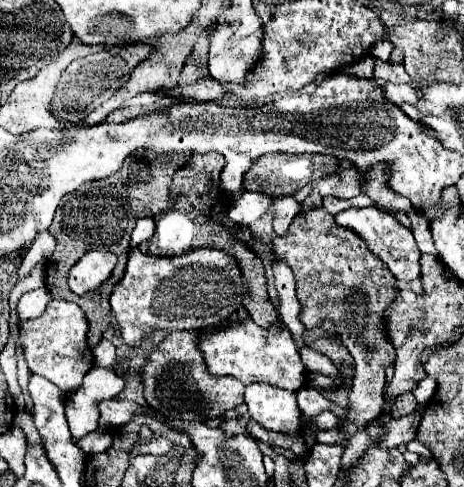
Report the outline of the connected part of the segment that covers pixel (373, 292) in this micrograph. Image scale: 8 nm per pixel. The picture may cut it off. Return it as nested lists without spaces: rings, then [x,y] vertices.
[[[323,207],[311,209],[307,213],[297,213],[287,233],[281,237],[277,235],[275,239],[271,235],[269,241],[271,241],[273,251],[281,249],[283,263],[289,265],[295,275],[297,297],[301,303],[301,313],[299,313],[301,323],[307,329],[313,329],[317,327],[317,323],[321,323],[321,319],[325,319],[325,315],[329,315],[329,319],[337,323],[339,341],[349,349],[349,353],[355,359],[355,379],[353,379],[353,387],[351,387],[349,403],[347,403],[349,415],[345,419],[339,419],[337,423],[337,431],[341,431],[341,437],[349,439],[357,431],[363,431],[365,425],[381,413],[381,403],[383,403],[381,391],[385,387],[385,369],[395,359],[395,347],[389,341],[385,341],[385,331],[377,327],[377,315],[385,311],[385,307],[393,301],[393,295],[397,293],[395,277],[389,273],[385,265],[381,265],[381,261],[375,255],[371,255],[371,251],[365,247],[365,243],[357,239],[357,235],[345,231],[343,227],[337,227],[337,223],[333,223],[333,215],[327,213]]]

